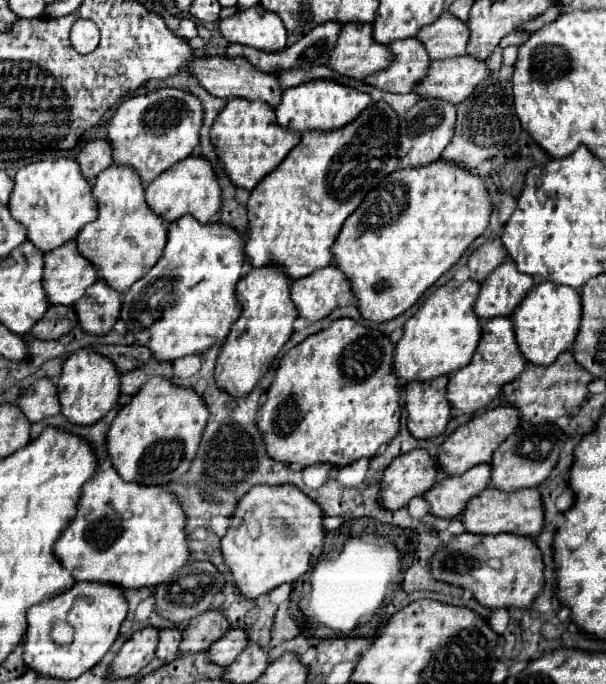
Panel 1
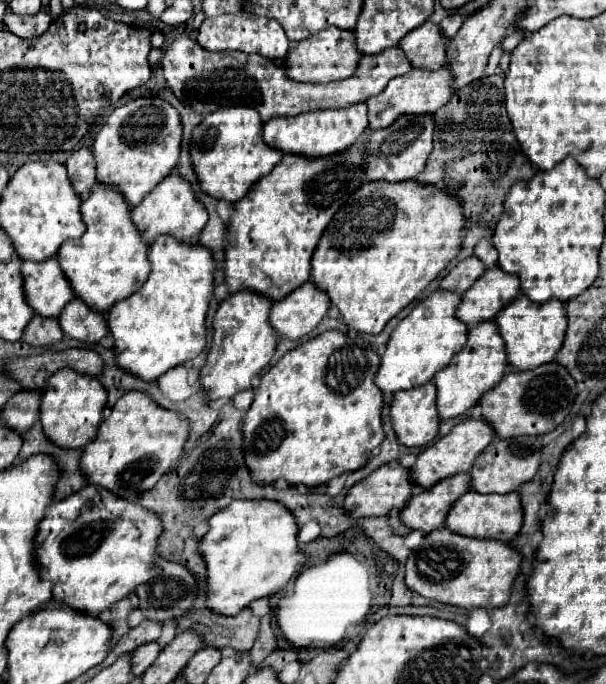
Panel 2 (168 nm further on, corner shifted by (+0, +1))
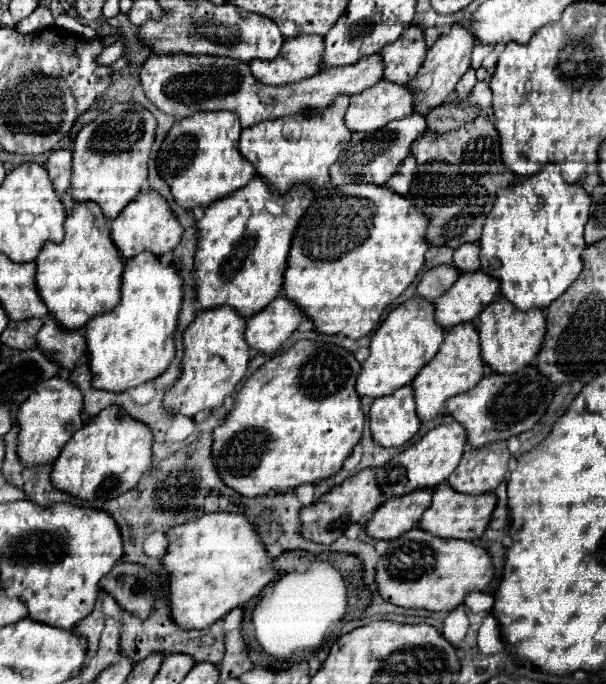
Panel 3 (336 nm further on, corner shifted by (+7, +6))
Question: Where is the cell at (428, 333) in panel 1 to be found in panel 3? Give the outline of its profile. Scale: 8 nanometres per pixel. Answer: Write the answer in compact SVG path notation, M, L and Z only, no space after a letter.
M415 296L401 306L393 308L385 322L377 328L371 340L371 354L361 364L361 374L357 378L357 394L359 396L387 396L397 388L411 384L417 372L437 354L439 346L443 344L445 330L435 324L435 304L423 300L423 296Z

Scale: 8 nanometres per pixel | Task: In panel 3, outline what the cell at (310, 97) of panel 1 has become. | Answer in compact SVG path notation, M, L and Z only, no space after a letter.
M339 96L329 108L299 112L285 116L281 120L267 120L255 124L241 132L239 150L241 154L255 164L257 174L263 176L275 192L287 192L293 184L309 182L317 188L329 182L329 168L343 152L347 140L353 132L345 124L345 112L349 106L347 96Z

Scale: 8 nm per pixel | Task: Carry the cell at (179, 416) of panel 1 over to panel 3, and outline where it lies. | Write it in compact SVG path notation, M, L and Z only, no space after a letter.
M117 404L101 410L89 424L77 430L71 442L53 464L51 482L55 488L65 490L91 506L103 506L107 500L117 498L135 488L145 472L151 468L153 432L143 422L123 414Z

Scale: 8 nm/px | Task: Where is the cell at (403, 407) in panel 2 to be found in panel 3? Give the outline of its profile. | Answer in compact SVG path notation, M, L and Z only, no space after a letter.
M401 386L389 396L375 398L369 412L369 422L377 444L385 448L399 448L407 444L421 426L415 412L413 386Z

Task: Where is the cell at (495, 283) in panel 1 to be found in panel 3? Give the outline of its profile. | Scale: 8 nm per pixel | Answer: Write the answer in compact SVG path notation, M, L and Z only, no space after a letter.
M463 272L459 280L435 302L435 320L443 328L471 322L479 312L499 298L499 280L491 280L487 272Z

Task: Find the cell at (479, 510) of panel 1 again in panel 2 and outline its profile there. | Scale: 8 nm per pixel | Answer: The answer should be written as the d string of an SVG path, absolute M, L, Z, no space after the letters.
M466 491L448 511L446 529L478 539L498 539L498 541L512 541L522 527L522 505L518 493L506 495L482 495L476 491Z

